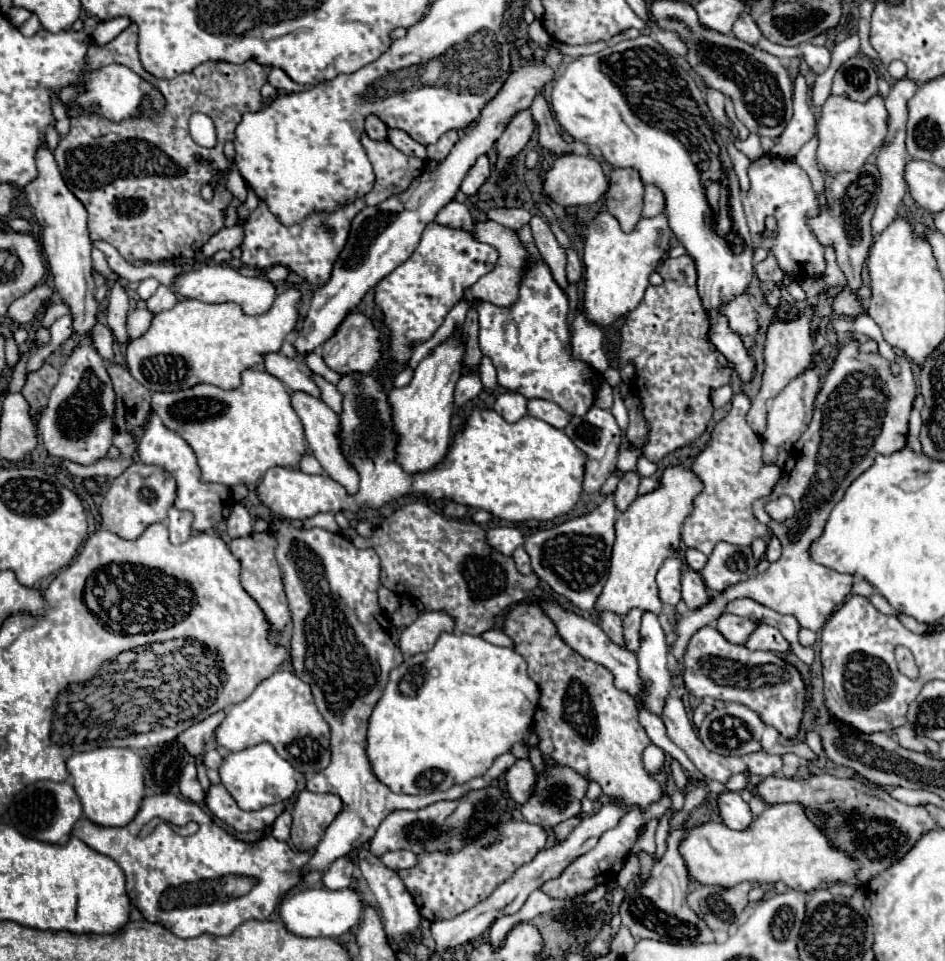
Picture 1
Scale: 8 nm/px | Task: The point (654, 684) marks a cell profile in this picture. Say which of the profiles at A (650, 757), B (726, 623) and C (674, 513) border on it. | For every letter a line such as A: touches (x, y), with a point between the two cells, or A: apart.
A: apart
B: apart
C: touches (651, 612)

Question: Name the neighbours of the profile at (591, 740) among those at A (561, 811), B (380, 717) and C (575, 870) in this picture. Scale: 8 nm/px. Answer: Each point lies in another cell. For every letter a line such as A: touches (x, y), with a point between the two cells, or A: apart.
A: touches (567, 767)
B: touches (530, 679)
C: touches (649, 805)

